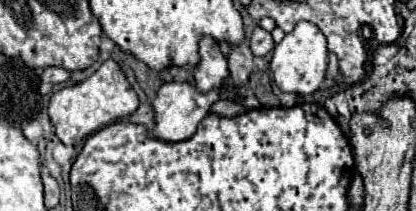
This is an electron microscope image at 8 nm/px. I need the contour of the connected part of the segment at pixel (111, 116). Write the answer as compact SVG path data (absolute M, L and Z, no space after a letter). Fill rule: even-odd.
M105 60L97 72L93 72L87 80L75 84L75 86L65 86L59 92L51 96L49 104L49 118L55 126L55 134L63 144L79 144L93 132L123 120L125 116L133 114L139 106L139 98L131 84L127 82L123 70L115 60Z

